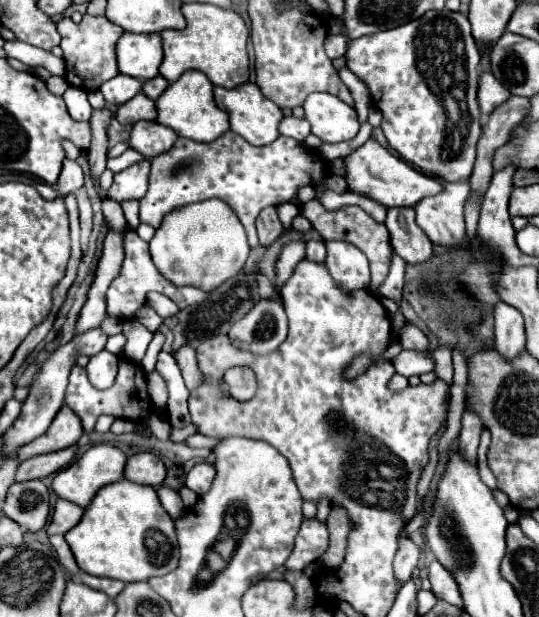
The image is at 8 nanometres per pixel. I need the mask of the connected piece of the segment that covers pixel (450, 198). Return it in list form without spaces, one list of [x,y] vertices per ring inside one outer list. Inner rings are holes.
[[[468,181],[442,183],[442,185],[444,185],[442,193],[432,195],[432,197],[424,197],[422,201],[418,201],[418,205],[414,205],[416,223],[422,227],[422,231],[428,235],[428,239],[432,243],[456,245],[464,239],[464,203],[468,199],[470,185],[468,185]]]

